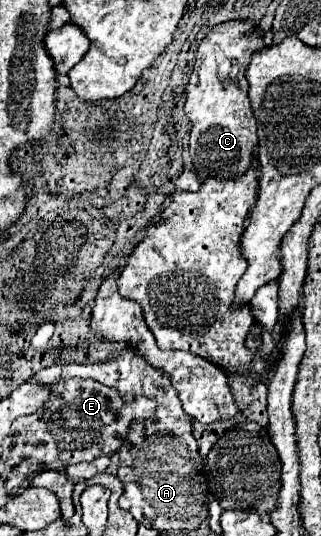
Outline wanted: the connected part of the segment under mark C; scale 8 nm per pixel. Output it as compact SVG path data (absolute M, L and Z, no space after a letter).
M231 20L215 26L199 44L195 66L185 90L185 114L191 120L189 152L195 172L205 178L237 178L249 170L257 148L257 124L249 102L249 84L245 78L251 54L263 48L257 26L241 20Z

